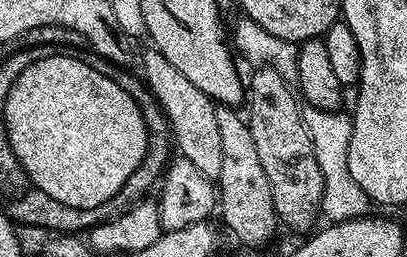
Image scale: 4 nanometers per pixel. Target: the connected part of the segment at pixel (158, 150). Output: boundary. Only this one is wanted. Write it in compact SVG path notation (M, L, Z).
M101 59L99 63L101 72L107 77L111 77L116 81L121 87L127 89L127 93L131 93L131 97L135 102L140 105L142 111L145 112L145 124L149 130L149 151L143 157L143 161L139 165L139 169L135 173L131 173L131 177L127 177L126 185L123 185L123 189L119 189L119 193L115 193L114 197L111 197L113 203L108 203L103 201L105 207L99 205L101 211L97 208L95 209L77 209L77 227L81 233L88 232L90 228L97 227L110 219L115 219L124 214L126 210L131 207L136 206L137 203L142 202L146 198L145 195L149 190L156 188L158 186L159 180L164 176L165 169L169 165L169 160L171 158L171 152L169 152L169 147L171 151L171 132L169 129L169 118L165 116L165 110L163 110L159 104L157 104L156 97L150 93L149 88L142 76L140 74L132 75L131 72L125 71L124 66L112 63L106 59Z

